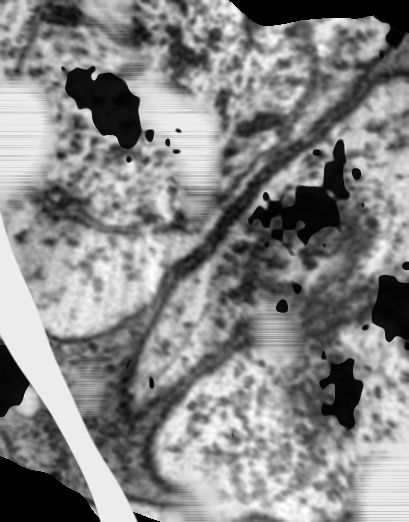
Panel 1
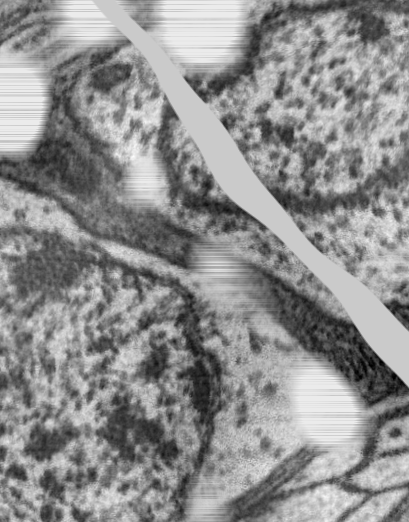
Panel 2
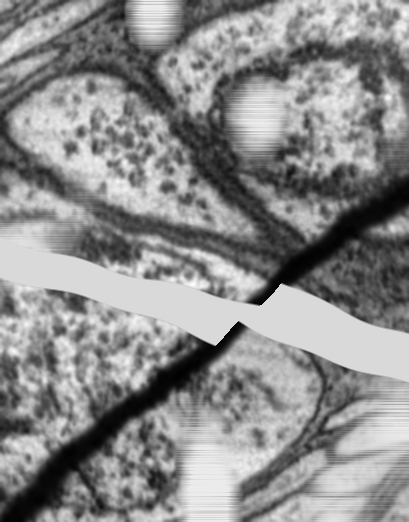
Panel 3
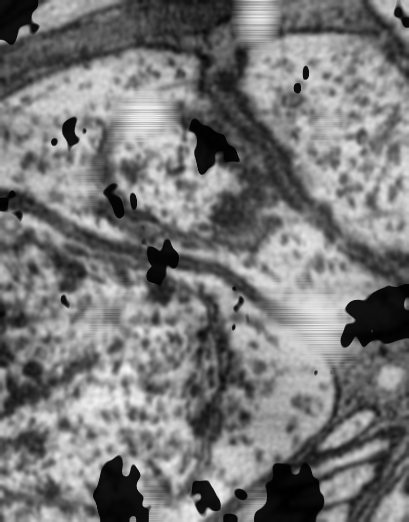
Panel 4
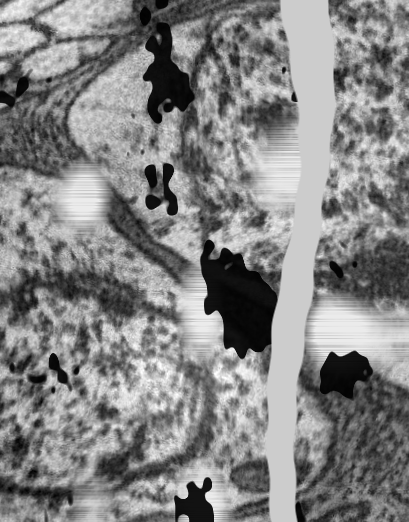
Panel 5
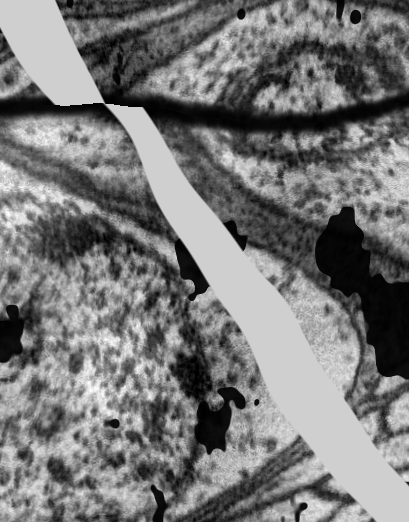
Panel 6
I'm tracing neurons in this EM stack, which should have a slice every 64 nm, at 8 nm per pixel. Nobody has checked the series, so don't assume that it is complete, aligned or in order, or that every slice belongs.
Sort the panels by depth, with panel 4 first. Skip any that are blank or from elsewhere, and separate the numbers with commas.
4, 1, 3, 6, 2, 5

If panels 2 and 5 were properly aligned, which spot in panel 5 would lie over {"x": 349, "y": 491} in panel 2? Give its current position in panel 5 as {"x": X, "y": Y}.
{"x": 64, "y": 20}

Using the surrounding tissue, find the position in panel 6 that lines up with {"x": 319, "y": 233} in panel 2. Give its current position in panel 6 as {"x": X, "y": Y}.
{"x": 340, "y": 191}

